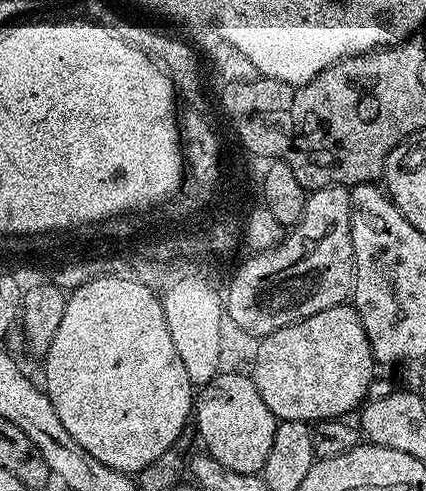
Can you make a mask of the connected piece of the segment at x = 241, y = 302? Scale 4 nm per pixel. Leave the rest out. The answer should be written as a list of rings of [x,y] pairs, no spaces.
[[[317,187],[308,194],[305,209],[295,226],[284,234],[283,240],[268,251],[256,251],[235,271],[225,291],[225,315],[246,332],[262,337],[330,307],[348,302],[351,284],[355,281],[353,241],[351,240],[351,192],[346,187]]]

